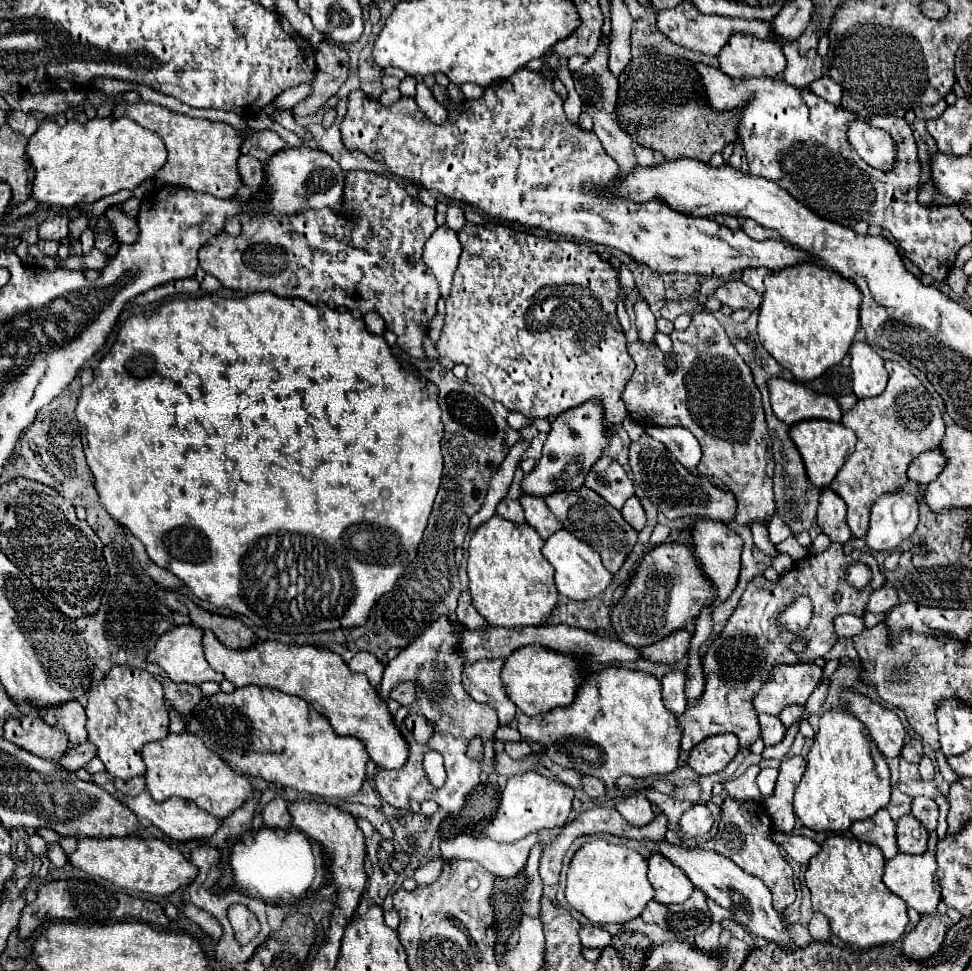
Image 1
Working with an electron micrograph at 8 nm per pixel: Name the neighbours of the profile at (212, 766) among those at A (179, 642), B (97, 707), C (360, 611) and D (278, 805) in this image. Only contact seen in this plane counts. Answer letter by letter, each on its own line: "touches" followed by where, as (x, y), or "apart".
A: apart
B: touches (142, 750)
C: apart
D: apart

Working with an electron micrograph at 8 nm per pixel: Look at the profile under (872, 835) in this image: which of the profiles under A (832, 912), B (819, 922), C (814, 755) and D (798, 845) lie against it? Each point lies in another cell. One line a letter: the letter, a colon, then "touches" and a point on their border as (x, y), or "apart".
A: touches (872, 843)
B: apart
C: touches (865, 819)
D: apart

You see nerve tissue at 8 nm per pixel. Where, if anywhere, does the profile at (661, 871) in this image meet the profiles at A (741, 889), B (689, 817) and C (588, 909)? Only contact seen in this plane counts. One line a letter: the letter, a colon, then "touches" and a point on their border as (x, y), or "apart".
A: touches (676, 865)
B: apart
C: touches (648, 879)

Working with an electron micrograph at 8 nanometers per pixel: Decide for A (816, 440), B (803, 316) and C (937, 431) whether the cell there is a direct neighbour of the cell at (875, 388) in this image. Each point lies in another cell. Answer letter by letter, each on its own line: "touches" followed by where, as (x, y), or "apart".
A: apart
B: touches (852, 344)
C: touches (885, 385)

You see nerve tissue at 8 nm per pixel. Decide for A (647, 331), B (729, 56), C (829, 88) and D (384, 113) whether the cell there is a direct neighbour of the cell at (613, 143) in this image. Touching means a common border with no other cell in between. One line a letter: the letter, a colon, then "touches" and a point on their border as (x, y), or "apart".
A: apart
B: apart
C: apart
D: touches (606, 150)

